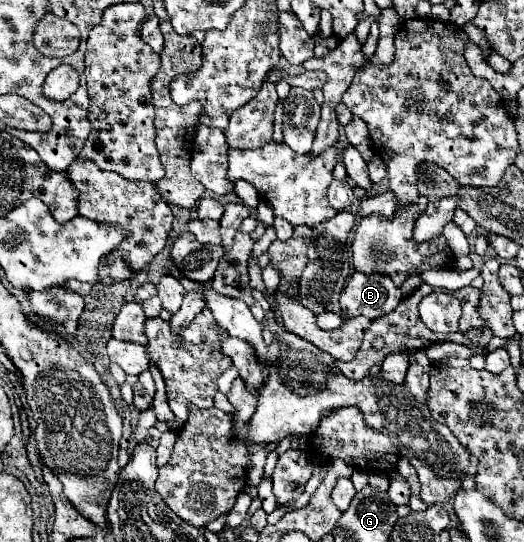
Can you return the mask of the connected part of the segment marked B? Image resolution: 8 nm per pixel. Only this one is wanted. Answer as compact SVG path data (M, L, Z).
M353 272L341 292L341 310L345 316L385 316L401 302L401 288L395 286L389 274Z

